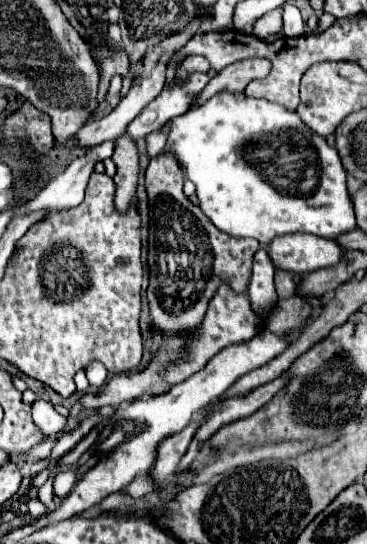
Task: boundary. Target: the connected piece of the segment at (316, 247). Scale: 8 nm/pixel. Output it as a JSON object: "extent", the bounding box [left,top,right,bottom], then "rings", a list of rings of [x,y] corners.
{"extent":[266,235,344,275],"rings":[[[282,235],[266,247],[266,253],[270,255],[274,267],[306,275],[338,263],[344,249],[336,241],[324,237]]]}

